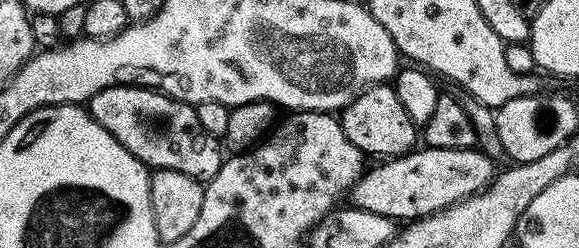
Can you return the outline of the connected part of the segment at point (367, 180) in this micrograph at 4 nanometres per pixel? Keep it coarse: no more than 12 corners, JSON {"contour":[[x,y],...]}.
{"contour":[[427,146],[388,157],[350,205],[394,220],[481,193],[496,159]]}

